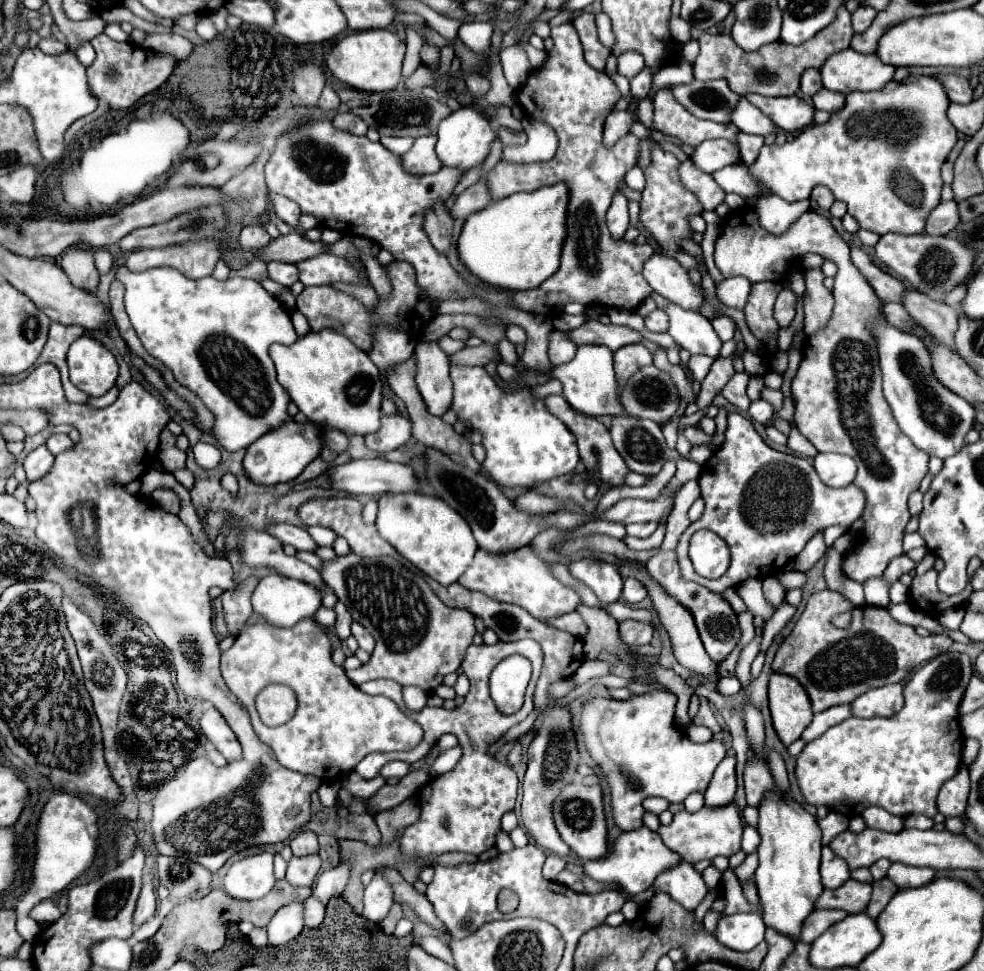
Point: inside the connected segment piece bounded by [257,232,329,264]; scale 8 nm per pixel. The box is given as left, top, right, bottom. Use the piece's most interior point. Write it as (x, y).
(294, 248)

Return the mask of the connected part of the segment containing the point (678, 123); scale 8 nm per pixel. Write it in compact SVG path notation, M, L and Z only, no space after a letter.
M663 88L657 92L655 100L655 128L663 134L671 134L681 138L689 146L699 146L703 140L711 138L725 138L725 140L735 140L737 128L731 128L731 124L717 124L711 120L699 120L691 116L681 104L675 104L671 100L671 90Z

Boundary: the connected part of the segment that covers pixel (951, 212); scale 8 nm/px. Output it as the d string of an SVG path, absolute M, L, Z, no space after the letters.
M941 202L927 218L925 224L925 234L929 236L947 236L947 232L951 232L955 226L959 224L959 216L957 216L957 204L951 202Z

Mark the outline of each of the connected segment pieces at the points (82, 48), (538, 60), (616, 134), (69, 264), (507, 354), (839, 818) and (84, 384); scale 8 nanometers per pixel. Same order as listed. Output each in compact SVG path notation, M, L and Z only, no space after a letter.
M81 42L76 52L79 61L87 68L96 58L95 50L89 42Z
M529 42L524 44L524 46L526 46L525 52L532 68L537 69L543 66L543 62L545 62L545 58L547 58L546 50L538 50L534 48Z
M615 110L609 114L605 122L605 146L613 146L619 138L623 138L631 126L635 124L633 110Z
M73 246L71 250L67 250L61 258L61 268L65 270L65 274L69 276L69 280L79 286L79 288L87 288L91 292L97 290L99 284L99 272L95 268L95 260L93 260L93 250L83 250L79 246Z
M503 338L503 340L497 344L497 348L499 348L499 354L501 354L503 362L507 362L507 364L515 364L515 362L517 362L517 352L515 352L515 346L513 346L507 338Z
M829 812L825 818L819 818L817 824L823 834L823 844L829 844L831 838L835 838L839 832L849 828L849 818L839 812Z
M83 334L67 354L71 382L87 396L103 396L115 386L119 366L115 356L97 340Z

